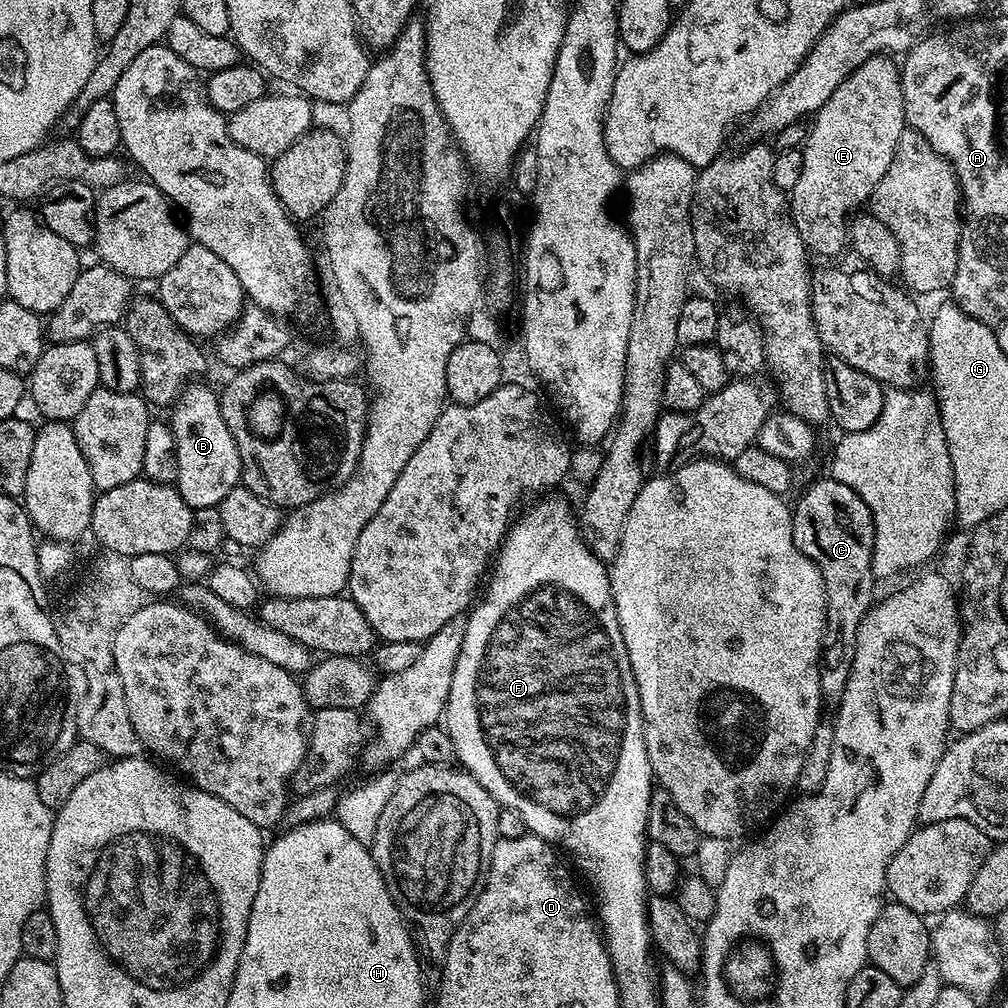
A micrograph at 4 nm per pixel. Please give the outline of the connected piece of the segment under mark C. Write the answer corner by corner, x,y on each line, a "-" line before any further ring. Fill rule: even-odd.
825,478
816,480
800,496
800,501
792,508
792,541
794,546
806,558
810,558
818,566
822,574
822,582
826,590
826,618
824,619
824,640
820,644
820,665
818,666
818,682
820,695
825,701
838,702
846,690
846,682
850,678
850,666
854,666
854,650
856,634
860,620
874,603
872,596
872,547
874,546
874,522
866,502
850,490
842,482

